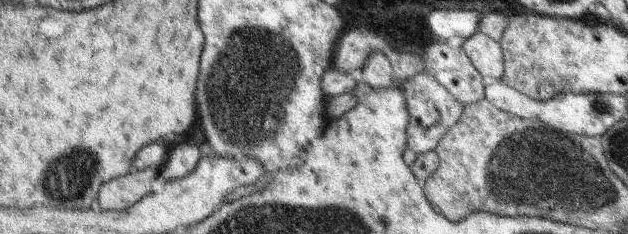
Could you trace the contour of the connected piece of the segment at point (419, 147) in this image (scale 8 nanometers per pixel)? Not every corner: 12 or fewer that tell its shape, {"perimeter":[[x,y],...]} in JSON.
{"perimeter":[[428,72],[398,89],[418,155],[434,150],[460,121],[460,103]]}

